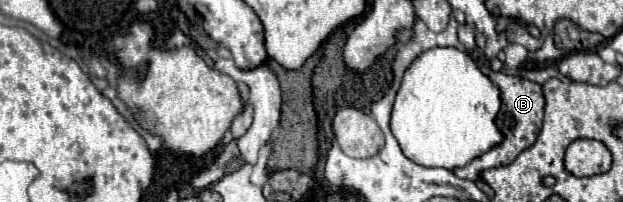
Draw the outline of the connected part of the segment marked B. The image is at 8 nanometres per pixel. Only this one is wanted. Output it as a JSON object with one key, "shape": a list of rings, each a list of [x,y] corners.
{"shape":[[[490,73],[488,77],[498,85],[498,89],[502,93],[502,109],[498,113],[498,127],[504,133],[504,141],[498,147],[494,147],[488,153],[484,153],[482,157],[476,157],[474,161],[470,161],[466,167],[454,169],[454,175],[460,177],[460,179],[476,181],[480,177],[480,173],[486,171],[486,169],[510,165],[524,149],[528,149],[536,141],[536,137],[538,137],[540,129],[542,129],[546,99],[544,99],[544,91],[542,91],[540,83],[528,81],[524,77],[506,75],[506,73]]]}

